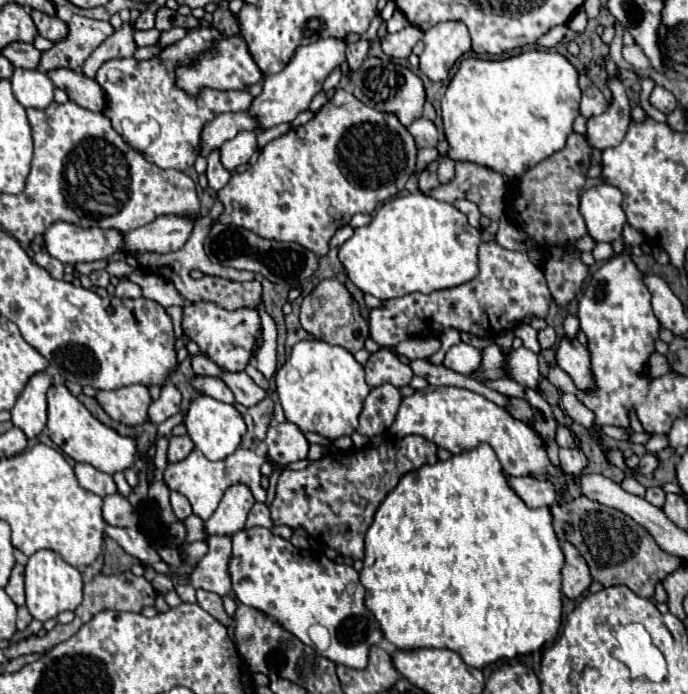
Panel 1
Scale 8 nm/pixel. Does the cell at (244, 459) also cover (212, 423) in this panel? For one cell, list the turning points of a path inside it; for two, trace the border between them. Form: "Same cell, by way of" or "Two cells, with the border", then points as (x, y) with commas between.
Two cells, with the border (195, 449), (203, 452), (209, 460), (217, 461), (227, 458), (241, 445)

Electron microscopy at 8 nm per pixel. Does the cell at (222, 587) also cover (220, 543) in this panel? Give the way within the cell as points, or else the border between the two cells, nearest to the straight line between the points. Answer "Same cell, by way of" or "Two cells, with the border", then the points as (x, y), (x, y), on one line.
Same cell, by way of (221, 564)

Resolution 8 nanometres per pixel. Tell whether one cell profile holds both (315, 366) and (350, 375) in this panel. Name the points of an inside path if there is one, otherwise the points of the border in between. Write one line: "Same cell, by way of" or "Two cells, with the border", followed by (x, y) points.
Same cell, by way of (349, 376)

